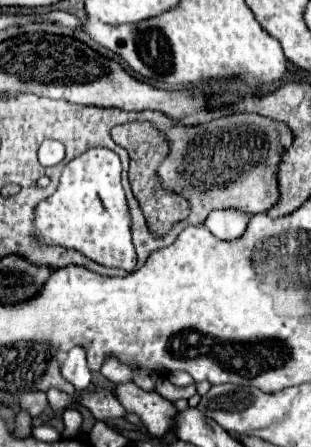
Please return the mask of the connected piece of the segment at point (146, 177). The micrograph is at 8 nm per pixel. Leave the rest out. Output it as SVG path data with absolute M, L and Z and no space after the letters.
M130 122L130 124L116 126L112 130L112 140L116 144L120 144L122 148L126 148L126 152L130 154L132 192L136 194L136 198L138 198L138 202L140 202L146 218L148 218L150 230L156 234L166 234L176 222L180 222L188 216L190 204L184 198L162 190L158 180L156 180L156 168L160 166L160 162L168 154L168 144L166 144L164 136L160 132L156 132L156 128L150 122Z

